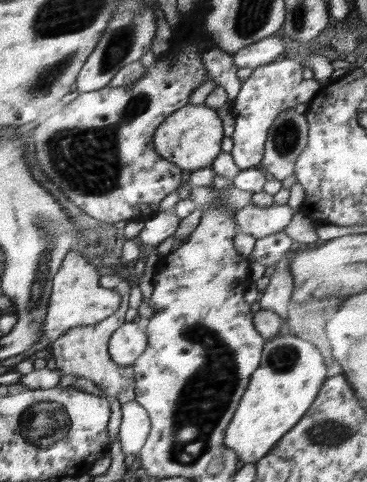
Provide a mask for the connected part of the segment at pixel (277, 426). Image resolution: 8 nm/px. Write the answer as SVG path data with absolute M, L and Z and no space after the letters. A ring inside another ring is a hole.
M294 335L272 338L264 351L262 363L253 372L248 388L226 429L224 443L233 449L242 463L261 460L310 409L326 382L324 357L313 342Z

